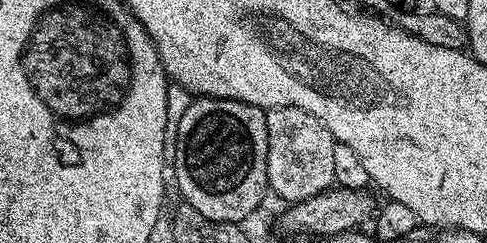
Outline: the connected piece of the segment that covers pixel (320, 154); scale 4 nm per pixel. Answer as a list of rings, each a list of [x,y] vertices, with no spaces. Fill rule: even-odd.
[[[281,106],[278,109],[266,111],[268,131],[268,187],[283,198],[283,203],[306,202],[317,194],[325,194],[335,185],[333,176],[333,146],[334,137],[322,121],[313,119],[311,114],[300,108]]]

